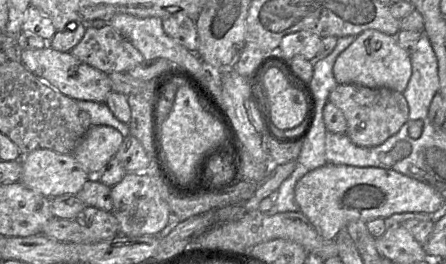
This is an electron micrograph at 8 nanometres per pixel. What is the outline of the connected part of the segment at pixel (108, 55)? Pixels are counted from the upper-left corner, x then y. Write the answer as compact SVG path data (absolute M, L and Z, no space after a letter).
M109 24L100 28L87 28L81 41L71 49L70 53L82 62L106 74L112 72L127 72L145 61L142 53Z

